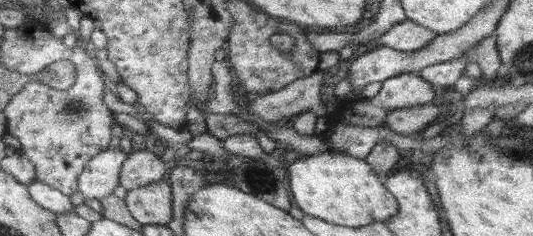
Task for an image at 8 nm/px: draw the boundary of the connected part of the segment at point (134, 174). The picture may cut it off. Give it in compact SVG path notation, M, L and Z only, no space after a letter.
M154 150L131 152L123 166L120 184L129 191L160 182L165 177L165 163Z

